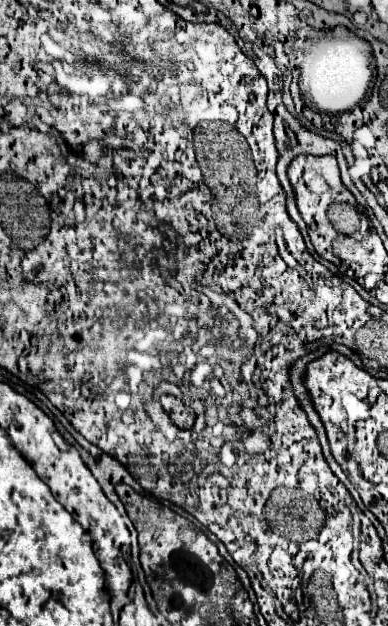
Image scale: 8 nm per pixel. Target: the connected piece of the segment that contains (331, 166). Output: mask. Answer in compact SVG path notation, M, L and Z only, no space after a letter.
M298 156L290 162L288 166L288 178L296 190L296 204L298 210L304 218L304 222L308 224L308 232L312 240L334 240L336 238L336 230L332 228L332 224L324 218L328 204L332 202L348 202L348 200L356 200L352 196L352 192L342 184L340 180L340 168L334 156Z

